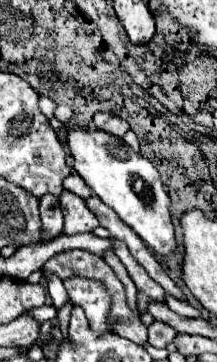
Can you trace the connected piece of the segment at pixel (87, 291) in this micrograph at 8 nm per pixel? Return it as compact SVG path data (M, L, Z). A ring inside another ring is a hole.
M70 277L70 279L64 279L64 287L68 291L70 301L80 305L86 311L90 329L96 335L112 333L112 327L108 323L112 299L102 281L90 279L90 277Z

